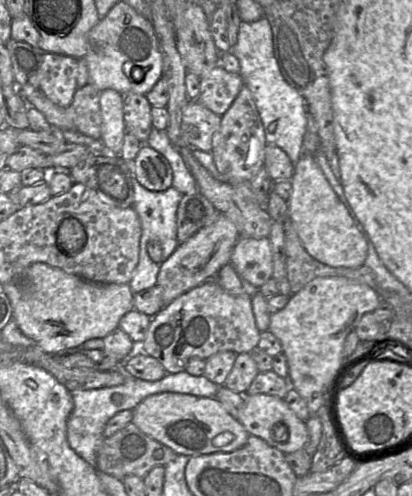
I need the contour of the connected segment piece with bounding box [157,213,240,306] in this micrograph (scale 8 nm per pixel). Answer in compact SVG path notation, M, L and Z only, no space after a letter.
M220 213L213 222L179 244L171 256L160 264L157 284L162 289L164 306L207 280L216 280L219 270L230 262L231 253L239 238L235 224Z

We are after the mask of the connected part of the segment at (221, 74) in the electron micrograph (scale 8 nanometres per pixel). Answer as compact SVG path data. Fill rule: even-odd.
M215 66L211 70L204 72L200 77L200 93L196 99L198 103L222 116L228 108L231 106L232 102L238 95L242 86L244 85L243 79L240 74L230 73Z

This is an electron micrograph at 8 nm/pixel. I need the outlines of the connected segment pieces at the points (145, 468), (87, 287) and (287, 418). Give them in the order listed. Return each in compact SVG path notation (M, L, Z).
M128 423L110 437L105 437L97 450L97 467L102 472L123 480L128 475L143 478L152 468L166 466L177 453L142 432L133 423Z
M42 262L31 264L16 282L2 286L12 307L12 320L35 346L48 354L81 346L89 339L103 339L119 327L119 322L126 313L134 309L130 284L91 282Z
M268 394L244 395L244 398L244 405L238 412L236 419L250 435L263 439L284 454L304 448L309 439L306 422L297 417L284 399Z

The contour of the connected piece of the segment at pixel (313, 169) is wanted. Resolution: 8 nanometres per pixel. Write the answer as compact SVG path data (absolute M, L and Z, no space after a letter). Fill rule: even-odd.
M301 155L294 164L291 183L292 190L287 200L288 216L307 253L331 267L358 268L364 265L368 254L367 242L313 155Z

